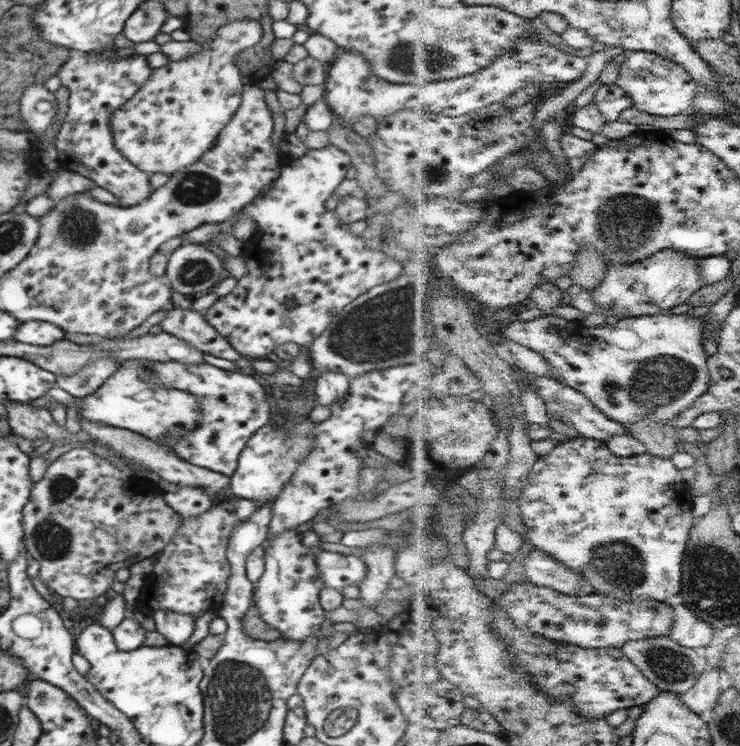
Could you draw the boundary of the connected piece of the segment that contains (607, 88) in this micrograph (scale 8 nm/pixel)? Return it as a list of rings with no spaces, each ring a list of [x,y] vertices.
[[[603,84],[595,95],[594,101],[601,109],[604,117],[610,122],[620,121],[620,114],[624,110],[633,108],[634,99],[618,84]]]

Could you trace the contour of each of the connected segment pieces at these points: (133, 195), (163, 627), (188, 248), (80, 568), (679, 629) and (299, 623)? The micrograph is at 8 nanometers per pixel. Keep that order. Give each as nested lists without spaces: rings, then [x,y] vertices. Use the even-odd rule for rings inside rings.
[[[73,52],[68,61],[59,69],[56,75],[60,80],[61,86],[68,88],[70,98],[68,101],[68,114],[62,124],[60,132],[56,137],[56,149],[58,149],[58,162],[61,168],[81,174],[85,178],[90,178],[98,187],[108,190],[118,198],[119,206],[130,207],[142,203],[151,196],[149,178],[146,172],[138,166],[134,166],[127,158],[118,152],[114,144],[114,136],[109,128],[109,119],[113,113],[126,103],[126,100],[132,99],[132,96],[145,84],[148,76],[151,74],[146,56],[138,54],[116,59],[115,54],[102,58],[102,54],[88,54]]]
[[[156,609],[153,612],[155,626],[158,632],[165,636],[169,644],[182,646],[194,631],[196,617],[192,615]]]
[[[185,242],[168,257],[166,280],[182,296],[201,295],[222,280],[224,267],[218,255],[204,245]]]
[[[70,448],[67,452],[62,452],[62,455],[52,462],[45,475],[41,480],[36,482],[32,487],[32,492],[28,502],[24,505],[22,511],[22,529],[24,532],[24,543],[27,549],[28,556],[36,559],[40,563],[39,578],[43,581],[46,587],[50,587],[61,597],[70,597],[79,600],[93,600],[100,596],[108,596],[112,593],[112,584],[116,581],[116,572],[122,569],[130,569],[134,564],[138,564],[142,560],[148,559],[153,555],[158,555],[178,533],[181,525],[181,516],[172,506],[170,506],[159,489],[145,483],[135,476],[119,470],[116,466],[110,463],[110,460],[102,459],[94,452],[86,448]]]
[[[686,604],[676,608],[678,616],[671,634],[676,642],[680,642],[682,646],[701,649],[714,644],[718,633],[709,622],[698,618]]]
[[[294,530],[277,535],[265,550],[265,572],[253,589],[253,605],[260,618],[280,632],[288,640],[306,640],[320,629],[325,621],[319,597],[324,590],[324,581],[319,572],[313,550],[301,544]]]

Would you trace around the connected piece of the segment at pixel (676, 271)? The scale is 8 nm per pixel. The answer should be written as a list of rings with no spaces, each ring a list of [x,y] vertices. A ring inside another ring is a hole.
[[[666,249],[634,264],[609,266],[606,280],[591,295],[601,310],[609,314],[612,320],[616,320],[630,316],[641,317],[670,312],[672,307],[688,302],[692,294],[705,285],[700,257]]]

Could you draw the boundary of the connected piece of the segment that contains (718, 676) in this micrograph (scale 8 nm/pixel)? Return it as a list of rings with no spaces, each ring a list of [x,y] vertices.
[[[723,668],[711,669],[701,676],[700,681],[694,689],[682,695],[682,700],[686,702],[698,714],[715,710],[718,701],[723,695],[722,691],[722,672]]]

